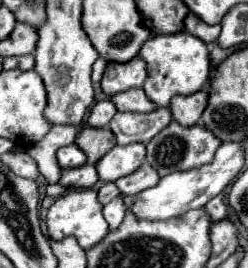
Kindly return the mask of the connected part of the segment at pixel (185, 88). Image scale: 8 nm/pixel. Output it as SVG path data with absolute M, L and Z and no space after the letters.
M177 32L169 36L163 34L151 36L143 44L139 56L147 64L147 78L143 82L143 92L147 92L147 98L155 106L169 106L169 100L173 96L197 92L209 80L209 50L199 38L187 32Z

